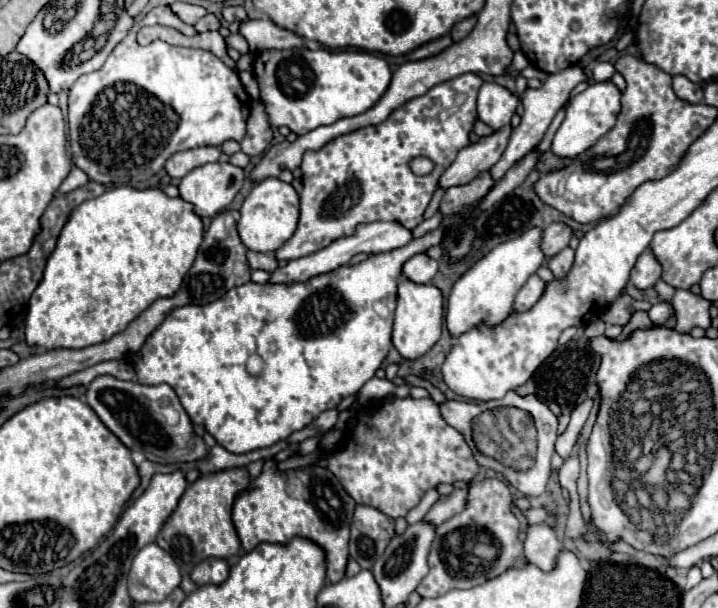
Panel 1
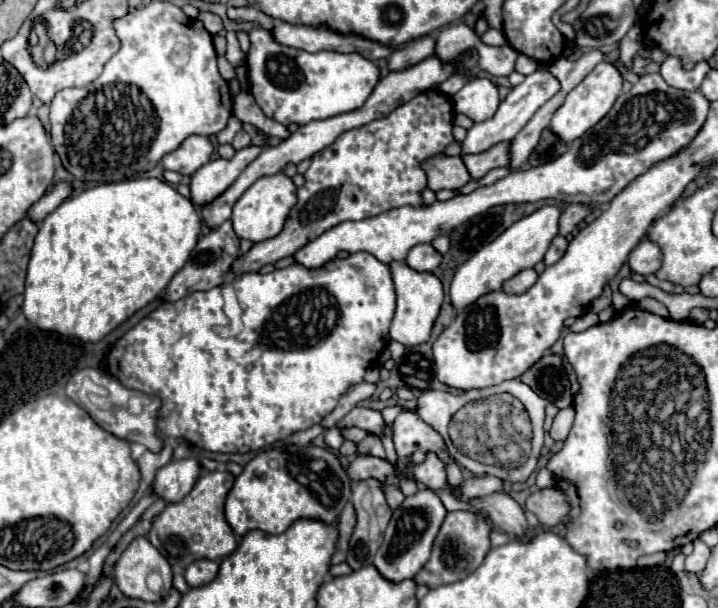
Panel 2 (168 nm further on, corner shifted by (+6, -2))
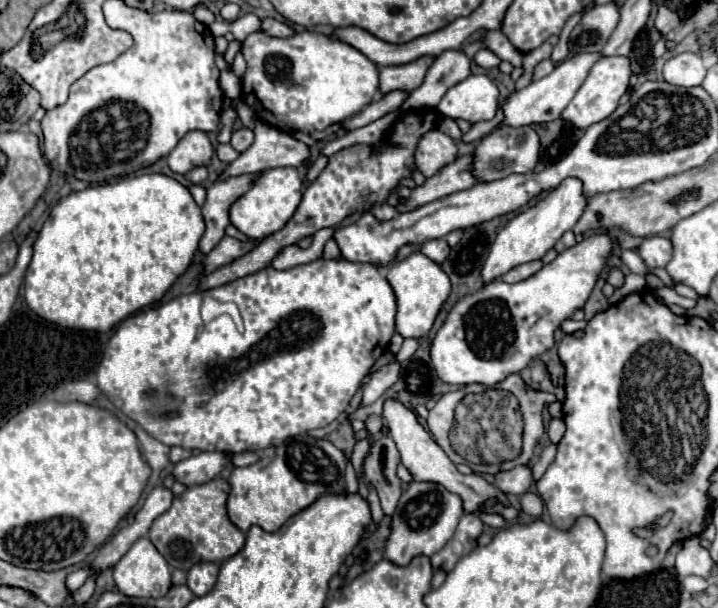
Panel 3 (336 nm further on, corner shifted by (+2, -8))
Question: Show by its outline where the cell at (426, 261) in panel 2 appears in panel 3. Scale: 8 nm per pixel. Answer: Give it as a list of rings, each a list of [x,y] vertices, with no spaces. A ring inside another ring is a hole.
[[[434,239],[434,241],[426,241],[422,247],[420,247],[420,253],[424,253],[428,259],[432,259],[434,263],[442,265],[444,259],[448,257],[450,253],[450,247],[444,239]]]

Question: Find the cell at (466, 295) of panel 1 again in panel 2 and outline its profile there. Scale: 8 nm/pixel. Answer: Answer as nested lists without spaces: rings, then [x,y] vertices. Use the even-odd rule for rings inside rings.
[[[544,205],[536,209],[534,213],[522,217],[520,221],[512,223],[504,233],[500,233],[494,241],[486,243],[478,253],[474,253],[464,265],[456,269],[456,275],[450,285],[450,297],[452,305],[456,309],[462,309],[470,305],[470,301],[476,301],[482,293],[490,293],[494,289],[502,287],[502,281],[510,279],[514,273],[534,267],[538,261],[544,259],[544,253],[550,245],[550,241],[558,235],[558,219],[562,209],[556,205]]]

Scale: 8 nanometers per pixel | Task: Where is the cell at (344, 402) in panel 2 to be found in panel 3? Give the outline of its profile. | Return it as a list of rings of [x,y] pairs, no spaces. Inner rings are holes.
[[[396,361],[388,363],[386,367],[378,369],[372,379],[368,381],[368,385],[362,389],[362,401],[360,401],[360,407],[368,407],[372,405],[376,399],[380,399],[396,381],[398,381],[398,375],[400,375],[400,365]]]

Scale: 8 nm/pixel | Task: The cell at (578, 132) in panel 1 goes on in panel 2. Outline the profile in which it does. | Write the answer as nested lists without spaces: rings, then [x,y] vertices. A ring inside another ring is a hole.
[[[602,61],[598,63],[564,99],[564,103],[556,109],[550,129],[554,129],[554,133],[558,133],[558,137],[564,143],[570,143],[578,137],[582,137],[582,133],[586,133],[588,129],[592,129],[614,105],[614,101],[618,99],[620,91],[622,91],[622,75],[618,71],[618,67],[610,61]]]

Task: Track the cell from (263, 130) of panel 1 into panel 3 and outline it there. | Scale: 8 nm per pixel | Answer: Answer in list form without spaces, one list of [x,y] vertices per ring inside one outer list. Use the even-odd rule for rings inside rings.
[[[240,129],[240,131],[234,131],[232,135],[232,141],[230,145],[236,149],[236,151],[246,151],[250,145],[254,143],[254,133],[250,129]]]

